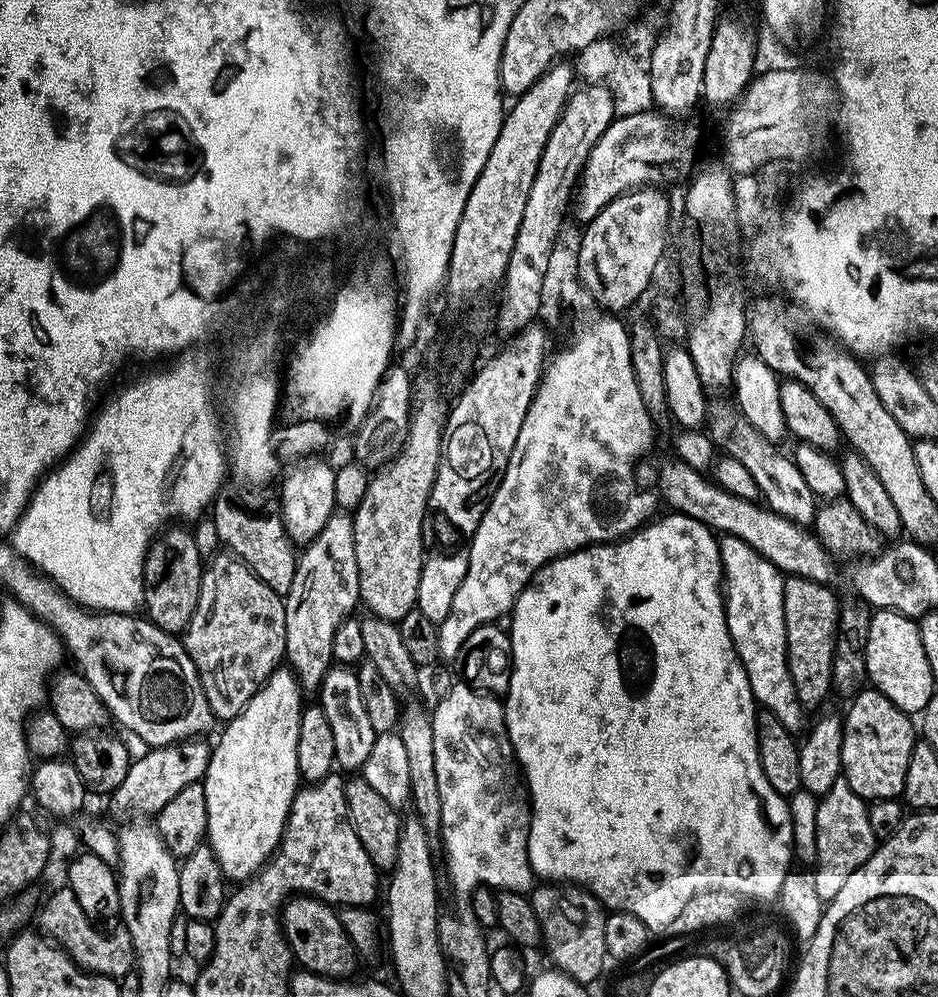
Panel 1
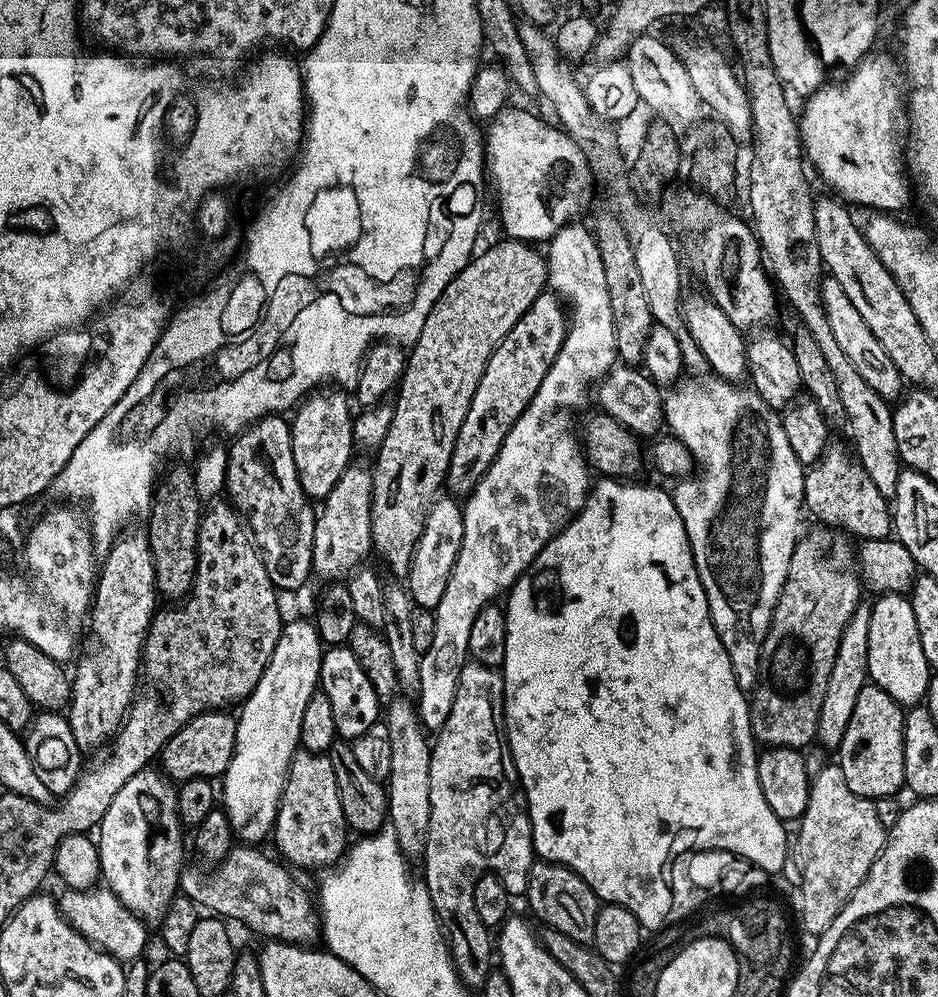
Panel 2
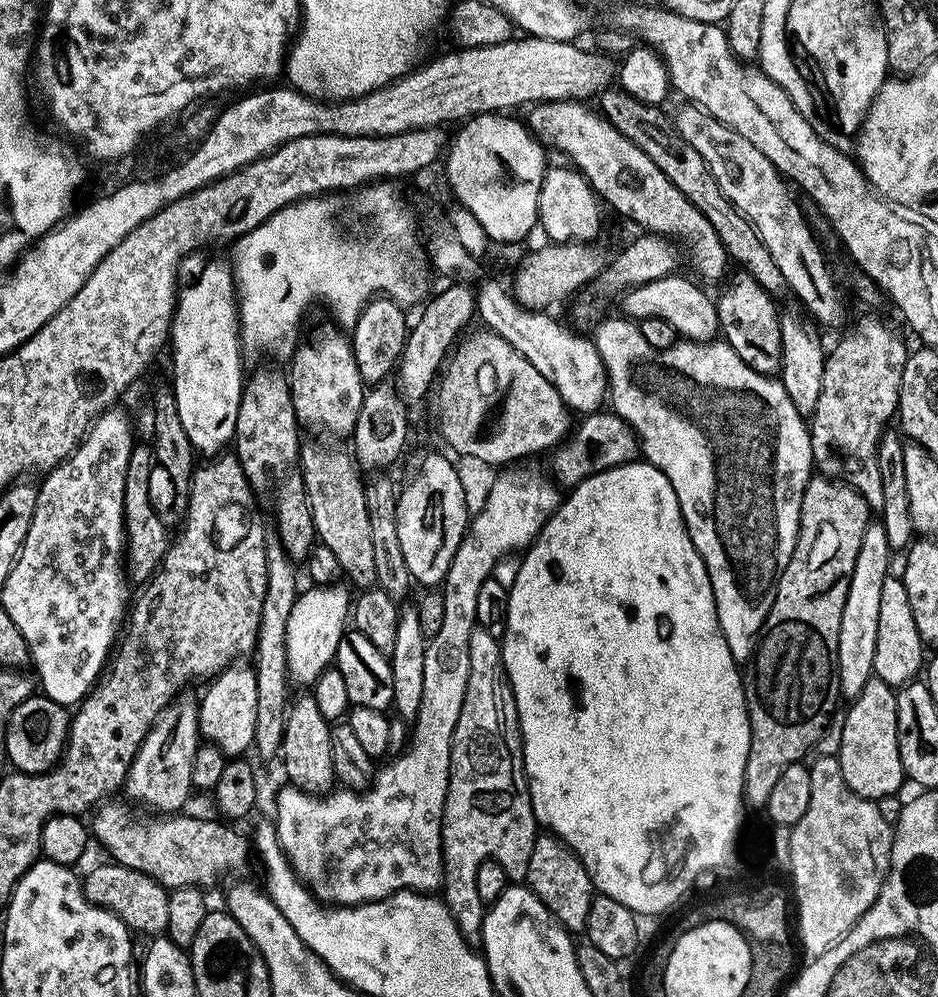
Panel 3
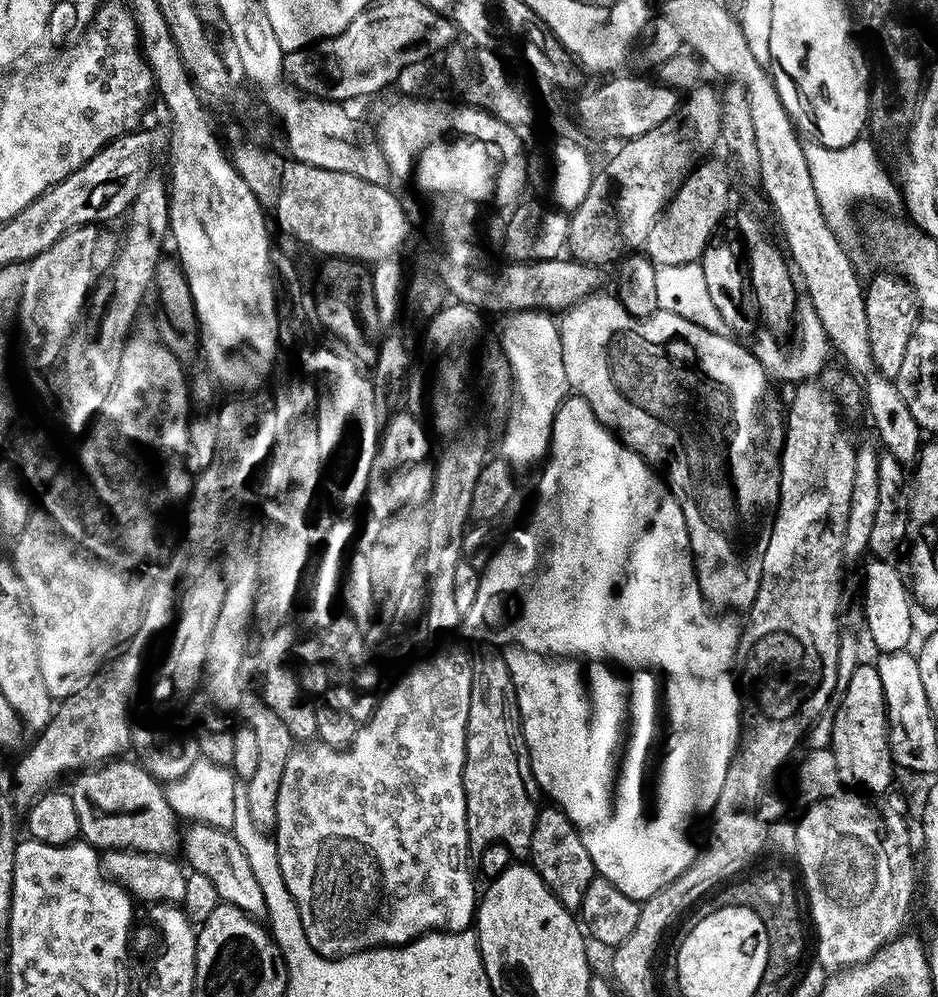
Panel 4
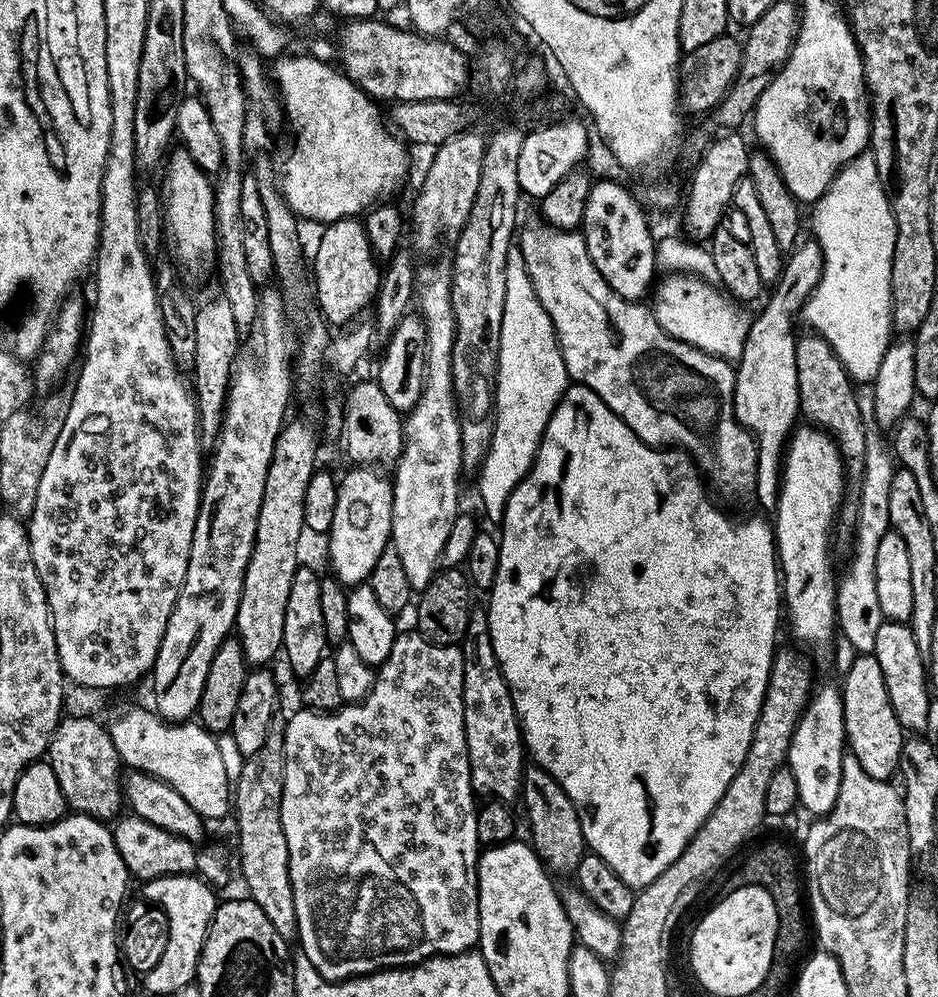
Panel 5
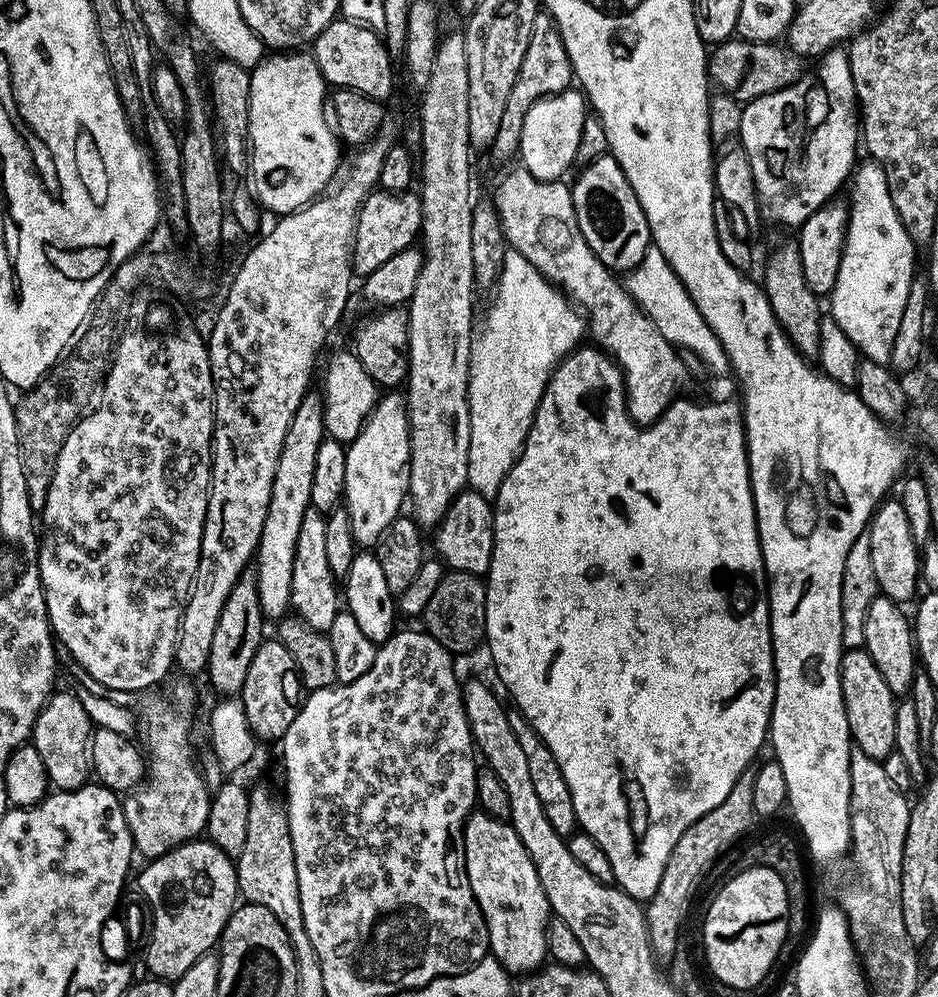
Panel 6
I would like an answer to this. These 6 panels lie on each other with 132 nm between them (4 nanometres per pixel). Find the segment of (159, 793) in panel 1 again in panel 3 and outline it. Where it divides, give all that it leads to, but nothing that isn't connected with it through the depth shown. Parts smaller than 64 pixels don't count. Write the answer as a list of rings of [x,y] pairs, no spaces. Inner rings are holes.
[[[251,663],[229,664],[207,685],[200,702],[200,735],[220,749],[225,758],[240,758],[247,748],[253,747],[256,738],[256,719],[258,718],[258,686],[256,669]]]

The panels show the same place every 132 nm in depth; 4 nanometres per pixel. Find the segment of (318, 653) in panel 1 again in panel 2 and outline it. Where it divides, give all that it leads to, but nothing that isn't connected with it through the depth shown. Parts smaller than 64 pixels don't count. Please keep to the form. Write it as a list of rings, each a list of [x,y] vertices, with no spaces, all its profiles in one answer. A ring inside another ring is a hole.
[[[353,462],[348,465],[346,470],[342,470],[342,478],[338,478],[338,482],[334,482],[334,490],[330,490],[330,494],[324,497],[322,503],[319,505],[316,514],[316,525],[314,526],[314,550],[312,551],[312,571],[318,577],[321,576],[324,582],[340,582],[345,578],[352,575],[353,572],[357,571],[365,563],[364,560],[373,551],[372,547],[372,531],[370,530],[370,510],[372,509],[372,470],[371,467],[366,463],[359,464],[359,462]]]

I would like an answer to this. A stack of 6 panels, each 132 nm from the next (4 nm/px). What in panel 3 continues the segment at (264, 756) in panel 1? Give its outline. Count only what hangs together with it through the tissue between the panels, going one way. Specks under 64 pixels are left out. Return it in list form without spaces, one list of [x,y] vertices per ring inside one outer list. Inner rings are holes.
[[[333,582],[327,586],[312,586],[309,592],[301,591],[296,597],[286,622],[286,662],[293,685],[315,684],[325,668],[336,659],[338,642],[344,636],[350,616],[350,595],[342,584]]]

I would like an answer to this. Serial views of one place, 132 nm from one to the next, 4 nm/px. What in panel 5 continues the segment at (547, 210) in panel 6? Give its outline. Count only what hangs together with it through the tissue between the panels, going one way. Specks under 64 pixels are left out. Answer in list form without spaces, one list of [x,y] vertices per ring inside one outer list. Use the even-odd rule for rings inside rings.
[[[540,218],[523,228],[524,225],[518,232],[518,247],[526,262],[534,294],[556,327],[556,341],[560,343],[569,377],[594,390],[594,394],[634,430],[643,444],[671,446],[687,452],[713,489],[716,487],[724,496],[746,495],[756,480],[757,441],[736,419],[732,405],[735,367],[720,356],[712,356],[664,332],[651,307],[643,308],[643,303],[622,299],[604,281],[602,274],[598,274],[598,266],[594,266],[588,253],[588,241],[579,231],[546,226]]]

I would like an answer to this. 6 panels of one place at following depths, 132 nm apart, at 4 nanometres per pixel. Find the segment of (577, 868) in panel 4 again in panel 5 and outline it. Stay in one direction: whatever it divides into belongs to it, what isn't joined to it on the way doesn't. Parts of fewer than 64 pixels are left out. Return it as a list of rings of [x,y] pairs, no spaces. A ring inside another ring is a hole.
[[[529,763],[524,770],[524,780],[520,783],[520,796],[524,800],[524,812],[528,815],[528,832],[530,843],[540,863],[547,866],[557,877],[575,873],[578,862],[586,854],[582,822],[578,818],[578,810],[574,810],[574,802],[558,786],[558,782],[546,770],[537,764]]]

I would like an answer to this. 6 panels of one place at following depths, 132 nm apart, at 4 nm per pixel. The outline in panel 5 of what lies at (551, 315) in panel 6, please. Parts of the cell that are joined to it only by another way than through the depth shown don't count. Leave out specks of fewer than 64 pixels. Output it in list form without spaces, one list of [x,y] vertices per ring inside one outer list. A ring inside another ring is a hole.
[[[514,246],[506,258],[506,310],[502,314],[502,338],[496,371],[496,425],[484,465],[478,469],[480,504],[490,519],[503,521],[506,502],[532,468],[540,439],[569,384],[560,343],[556,341],[556,327],[542,302],[538,302],[526,262],[519,247]]]

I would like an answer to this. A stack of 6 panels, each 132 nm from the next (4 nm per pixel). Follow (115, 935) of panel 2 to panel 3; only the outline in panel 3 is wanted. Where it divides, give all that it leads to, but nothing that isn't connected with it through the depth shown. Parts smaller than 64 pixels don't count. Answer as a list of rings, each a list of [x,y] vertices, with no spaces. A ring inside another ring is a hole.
[[[115,862],[107,863],[90,869],[86,874],[83,873],[82,883],[88,900],[97,904],[99,908],[110,910],[129,930],[141,937],[155,938],[167,933],[169,889],[138,870],[130,870]]]

